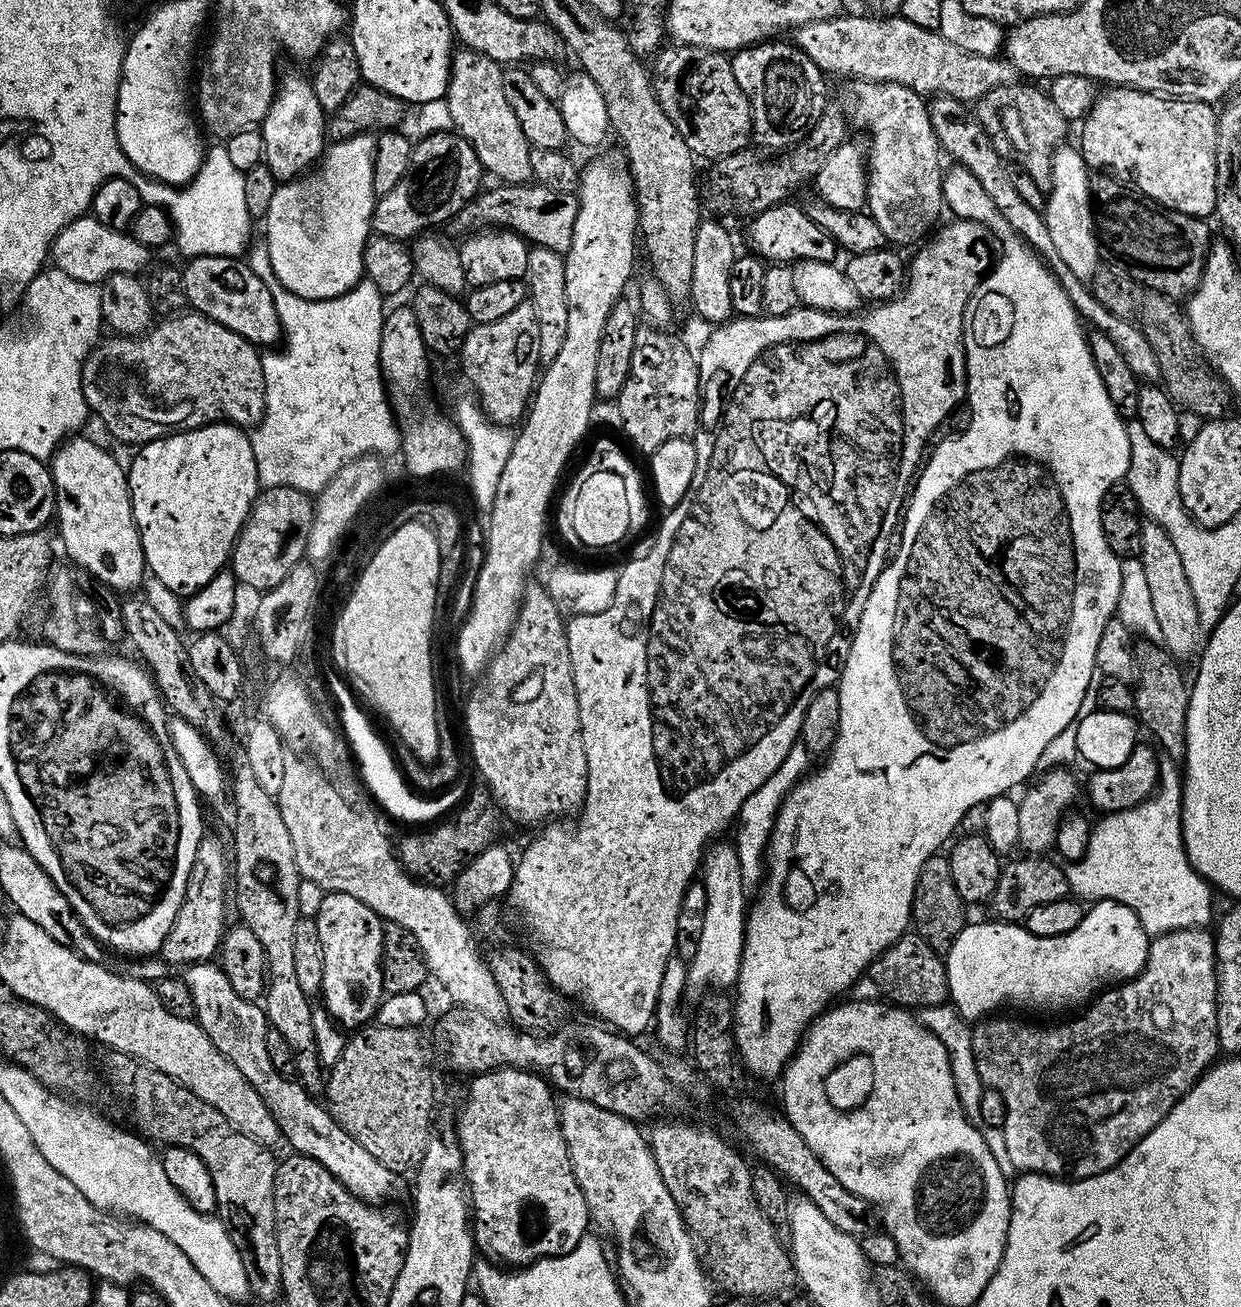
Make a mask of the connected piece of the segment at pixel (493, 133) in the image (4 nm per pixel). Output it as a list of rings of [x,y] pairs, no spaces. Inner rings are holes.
[[[460,50],[452,57],[452,71],[448,73],[448,116],[452,119],[451,127],[478,154],[480,163],[485,173],[493,172],[497,181],[508,186],[524,186],[532,180],[530,170],[530,145],[526,134],[522,134],[522,126],[518,126],[518,118],[514,110],[510,110],[510,102],[506,102],[506,94],[502,90],[502,74],[504,68],[492,60],[489,56],[483,56],[477,52]]]

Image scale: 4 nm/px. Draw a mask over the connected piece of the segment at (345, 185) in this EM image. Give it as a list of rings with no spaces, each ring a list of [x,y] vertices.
[[[361,134],[351,136],[345,140],[338,140],[327,145],[326,151],[320,157],[318,163],[311,170],[299,175],[294,180],[281,183],[274,190],[274,198],[270,198],[267,216],[263,217],[264,237],[262,243],[268,250],[270,266],[275,283],[281,284],[286,290],[298,294],[307,300],[329,300],[335,296],[346,294],[355,284],[359,284],[364,276],[364,247],[372,232],[372,209],[376,207],[378,199],[374,190],[374,150],[376,149],[376,136],[372,134]]]

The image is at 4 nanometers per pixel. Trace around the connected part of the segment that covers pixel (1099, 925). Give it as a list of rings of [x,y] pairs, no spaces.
[[[1113,900],[1095,901],[1085,911],[1082,922],[1070,930],[1070,934],[1054,938],[1030,934],[1027,928],[1016,922],[991,923],[965,923],[946,954],[950,1003],[967,1022],[985,1019],[1000,1010],[995,1008],[1002,1007],[1004,1003],[1013,1004],[1016,1008],[1045,1008],[1048,1012],[1060,1012],[1075,1004],[1083,1005],[1101,990],[1135,978],[1144,969],[1148,957],[1150,937],[1142,922],[1138,922],[1138,914],[1130,906],[1122,906]]]

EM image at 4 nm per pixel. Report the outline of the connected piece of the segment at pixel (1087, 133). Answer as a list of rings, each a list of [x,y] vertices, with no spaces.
[[[1112,86],[1108,88],[1109,92],[1101,91],[1096,100],[1084,116],[1080,128],[1080,141],[1078,147],[1080,153],[1084,156],[1084,161],[1092,170],[1112,170],[1108,168],[1117,168],[1120,172],[1129,172],[1135,187],[1141,196],[1149,196],[1151,200],[1156,200],[1165,208],[1174,208],[1177,212],[1187,216],[1199,216],[1208,218],[1216,210],[1216,125],[1218,123],[1218,112],[1215,107],[1201,100],[1182,100],[1170,96],[1161,96],[1154,92],[1143,92],[1137,88],[1123,88],[1121,86]]]

